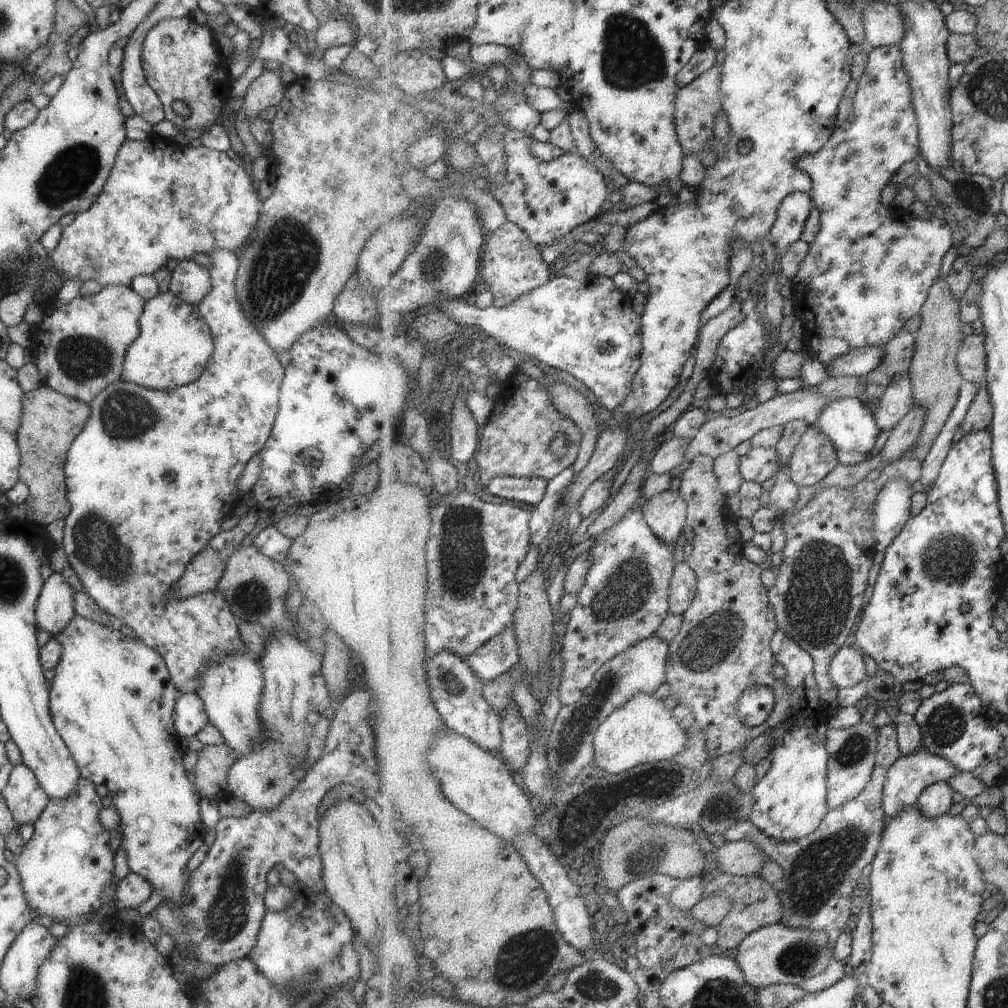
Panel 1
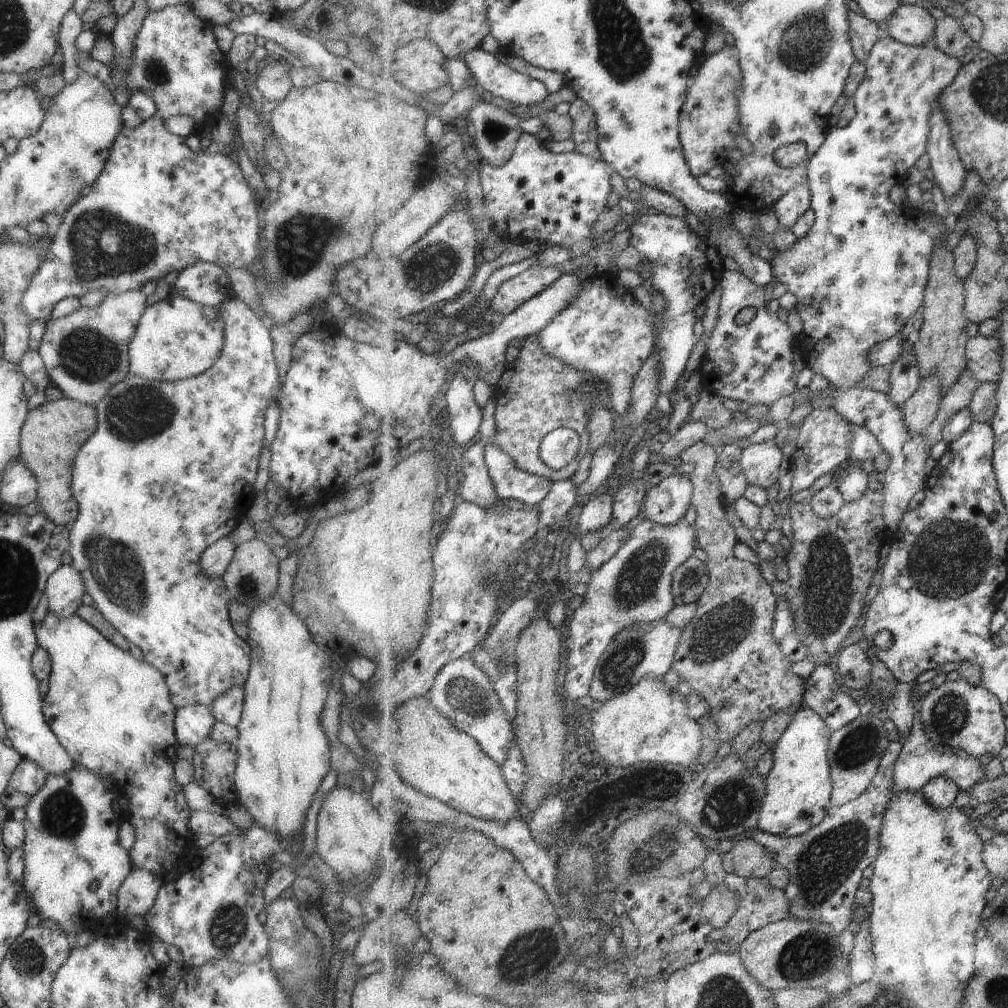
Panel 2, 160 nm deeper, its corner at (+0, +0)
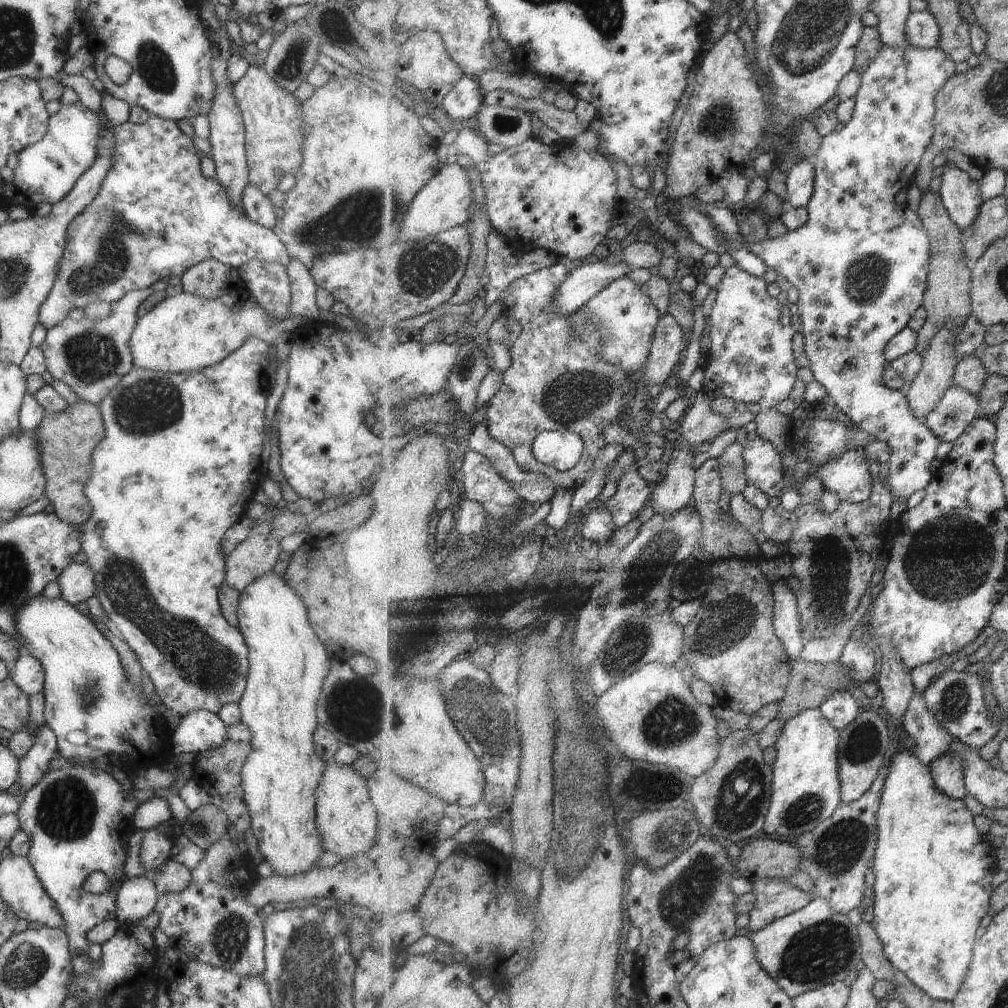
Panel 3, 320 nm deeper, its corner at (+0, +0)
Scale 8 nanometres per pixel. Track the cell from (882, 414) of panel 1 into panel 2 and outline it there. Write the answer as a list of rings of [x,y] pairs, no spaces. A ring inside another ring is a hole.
[[[914,352],[903,353],[890,369],[891,390],[888,395],[901,408],[916,393],[923,376]]]

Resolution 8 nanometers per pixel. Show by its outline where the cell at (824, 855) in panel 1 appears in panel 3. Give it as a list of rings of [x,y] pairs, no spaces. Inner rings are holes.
[[[891,761],[887,766],[881,768],[873,786],[860,799],[850,803],[842,802],[831,818],[822,822],[815,830],[802,834],[797,841],[791,842],[802,850],[802,865],[800,867],[803,871],[807,871],[818,884],[817,890],[812,891],[811,896],[825,898],[833,910],[839,914],[849,914],[851,910],[861,906],[863,894],[865,894],[865,890],[868,890],[865,878],[867,878],[867,872],[874,868],[874,856],[878,845],[877,811],[881,808],[884,784],[890,764]]]

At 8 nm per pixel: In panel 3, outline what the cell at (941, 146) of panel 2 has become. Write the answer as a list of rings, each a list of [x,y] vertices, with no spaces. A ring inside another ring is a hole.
[[[951,166],[941,173],[939,193],[951,220],[955,221],[961,234],[973,225],[983,206],[979,182],[969,178],[967,172]]]

